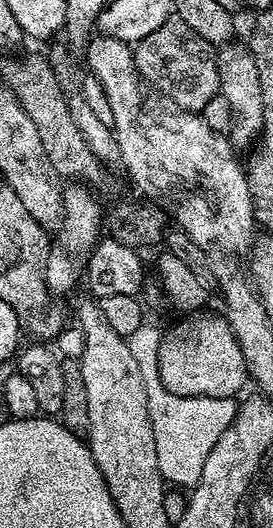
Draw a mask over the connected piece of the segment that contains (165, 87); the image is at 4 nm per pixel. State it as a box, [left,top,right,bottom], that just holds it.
[134,17,219,113]

